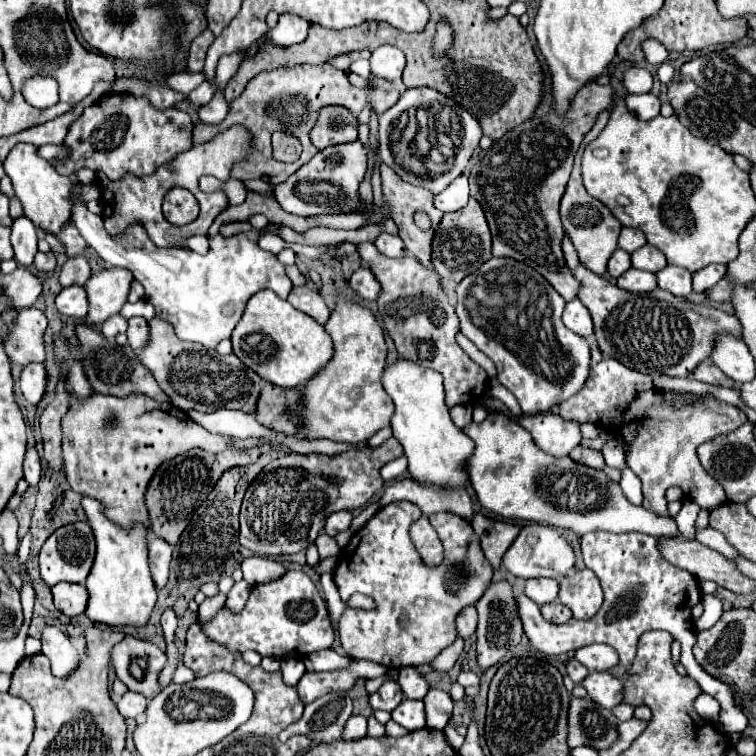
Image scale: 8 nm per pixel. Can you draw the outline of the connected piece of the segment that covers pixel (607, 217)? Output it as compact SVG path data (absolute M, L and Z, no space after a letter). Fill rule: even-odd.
M604 110L598 114L596 118L596 124L592 126L592 130L584 136L582 144L580 144L580 150L576 154L576 160L574 160L574 170L572 170L572 176L568 180L568 186L566 186L566 192L562 196L562 202L560 202L560 220L562 220L562 226L566 230L566 234L570 236L576 252L578 252L578 258L580 258L580 264L586 266L590 272L602 276L606 272L606 264L608 264L608 258L612 256L612 252L618 248L618 234L620 234L620 228L622 224L612 216L612 212L602 204L598 202L596 198L592 198L582 182L580 182L580 158L582 158L582 152L584 148L604 130L606 122L610 118L610 112Z

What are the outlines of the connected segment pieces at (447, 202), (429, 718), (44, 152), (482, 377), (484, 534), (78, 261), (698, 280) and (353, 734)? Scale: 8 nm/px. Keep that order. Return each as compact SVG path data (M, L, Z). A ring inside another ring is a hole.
M460 176L456 178L440 196L434 198L434 206L442 212L456 212L456 210L462 210L466 204L468 204L468 178L466 176Z
M430 690L424 698L426 704L426 728L442 730L452 716L452 698L444 690Z
M46 144L38 148L38 156L44 160L52 160L52 158L64 158L68 154L68 148L64 144L54 146L54 144Z
M372 242L358 244L362 262L370 266L382 284L378 298L378 310L384 318L388 334L392 336L396 350L402 358L414 358L424 368L432 368L444 376L446 404L474 404L480 402L486 390L486 372L472 362L466 352L458 346L456 334L460 332L460 320L454 314L454 306L442 290L440 278L434 270L422 266L414 256L388 258L372 246Z
M474 514L470 524L476 530L476 534L480 536L480 544L482 544L482 550L484 550L488 562L494 566L494 570L498 570L502 556L506 554L506 550L510 548L510 544L514 542L514 538L520 532L520 526L508 524L508 522L498 522L498 520L492 520L482 514Z
M72 256L64 262L62 270L60 270L60 284L66 288L66 286L72 286L72 284L78 284L78 286L84 286L86 280L90 278L90 262L86 256Z
M708 264L706 268L698 270L692 278L692 286L694 286L694 292L706 292L710 290L712 286L716 286L726 274L726 266L724 264Z
M352 716L348 720L348 726L344 728L344 738L346 740L360 740L366 736L366 718L364 716Z

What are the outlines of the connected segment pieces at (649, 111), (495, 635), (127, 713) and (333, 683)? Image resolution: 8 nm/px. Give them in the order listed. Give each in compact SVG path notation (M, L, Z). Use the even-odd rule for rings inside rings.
M650 92L638 94L638 96L628 94L626 106L628 106L628 110L632 110L632 114L636 114L638 118L644 118L644 120L656 118L660 114L660 100Z
M502 580L502 582L492 582L484 596L476 602L476 608L478 608L478 630L476 630L476 654L478 654L478 666L480 668L488 668L488 666L494 666L510 648L514 648L524 630L522 630L522 622L520 622L520 616L518 616L518 604L516 604L516 596L512 592L512 586Z
M126 692L118 702L118 712L124 718L140 718L148 706L148 698L138 692Z
M352 660L342 670L330 670L330 672L306 672L296 690L304 704L314 702L316 698L328 694L328 692L348 692L354 688L356 680L360 678L378 678L384 676L388 670L380 664L366 662L366 660Z

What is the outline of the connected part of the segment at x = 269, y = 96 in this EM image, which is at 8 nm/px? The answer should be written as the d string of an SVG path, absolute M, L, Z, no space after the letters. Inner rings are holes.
M300 64L300 66L286 66L286 68L276 68L270 72L260 72L254 80L248 82L246 90L232 100L228 116L220 124L198 122L194 125L192 141L193 144L204 144L212 140L216 134L224 132L226 128L240 124L252 136L252 148L250 148L252 152L242 162L236 162L232 166L232 178L238 178L238 180L262 178L270 184L282 184L286 182L290 174L294 174L300 166L304 166L316 154L316 148L312 148L308 134L316 122L318 110L330 104L348 106L348 110L352 110L354 114L360 114L360 110L366 106L366 90L352 86L346 74L330 64L320 64L320 66ZM274 130L290 130L302 142L304 150L296 162L284 164L274 160L272 144L270 144L270 136Z

